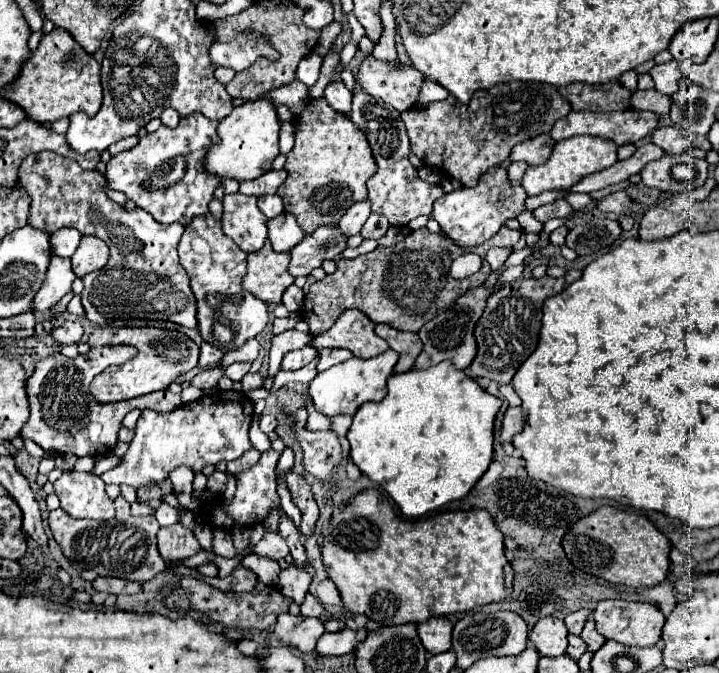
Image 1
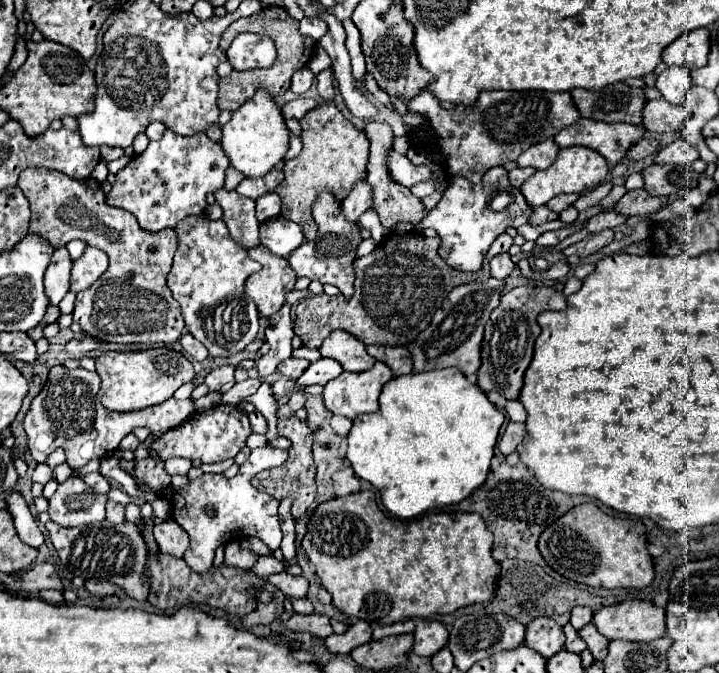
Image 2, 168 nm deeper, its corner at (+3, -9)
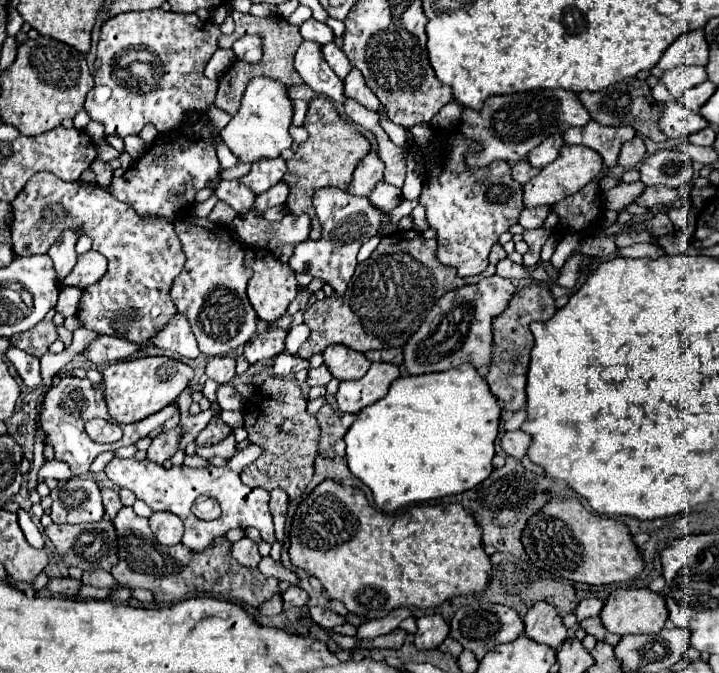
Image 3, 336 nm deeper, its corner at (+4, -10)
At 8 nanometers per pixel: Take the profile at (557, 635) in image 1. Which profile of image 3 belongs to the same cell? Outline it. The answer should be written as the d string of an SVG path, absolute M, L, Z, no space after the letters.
M536 602L524 616L524 634L528 634L534 642L546 644L550 648L560 648L560 644L568 638L568 630L562 624L562 618L548 602Z

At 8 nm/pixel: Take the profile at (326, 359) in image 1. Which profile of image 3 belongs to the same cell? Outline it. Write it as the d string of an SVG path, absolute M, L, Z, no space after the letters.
M322 364L320 368L312 368L312 370L308 372L306 384L308 384L308 386L326 386L330 380L332 380L332 376L330 376L328 368Z

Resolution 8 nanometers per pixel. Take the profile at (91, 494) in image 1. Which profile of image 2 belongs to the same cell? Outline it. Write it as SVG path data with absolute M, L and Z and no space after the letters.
M69 477L63 481L55 495L51 497L51 521L71 527L71 525L91 525L105 519L107 497L91 491L83 479Z

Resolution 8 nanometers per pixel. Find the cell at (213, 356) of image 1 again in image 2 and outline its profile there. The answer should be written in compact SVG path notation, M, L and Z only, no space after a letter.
M185 331L183 333L183 337L179 339L179 343L183 345L183 349L195 359L195 361L199 361L199 363L203 363L207 357L209 357L209 353L207 353L207 349L189 333L189 331Z

